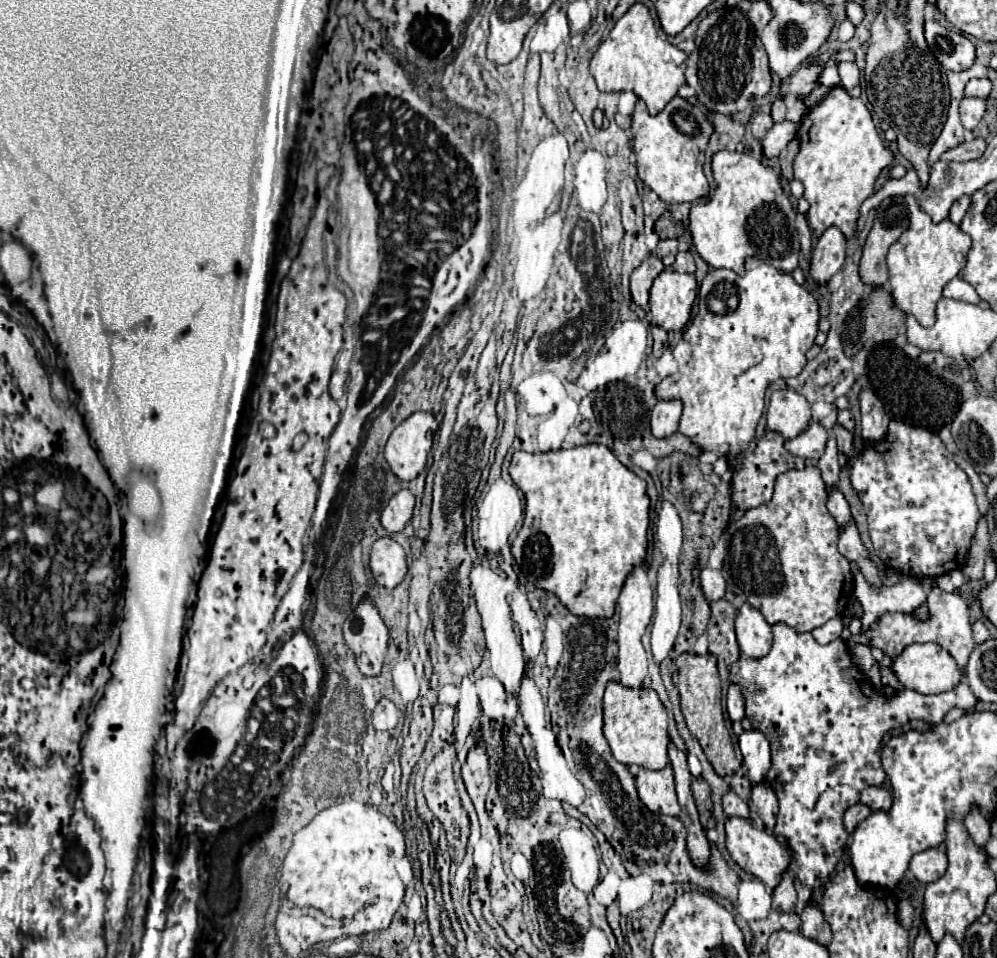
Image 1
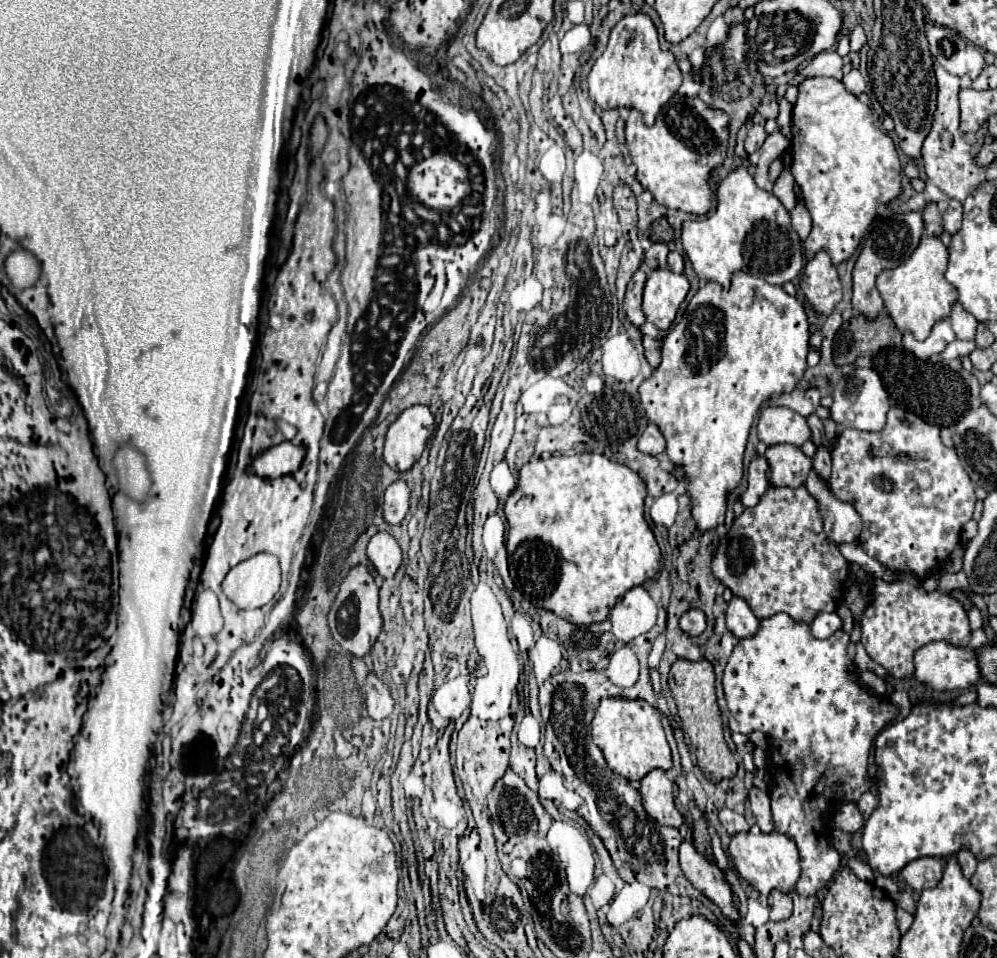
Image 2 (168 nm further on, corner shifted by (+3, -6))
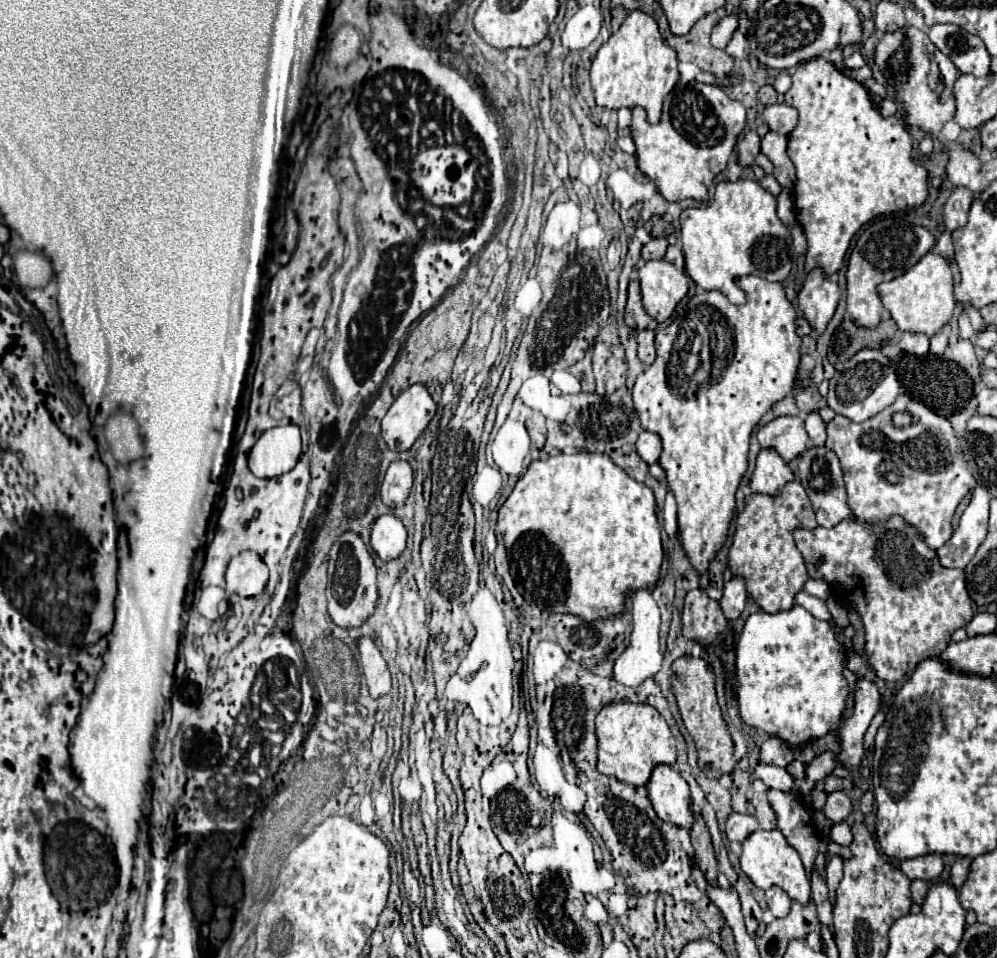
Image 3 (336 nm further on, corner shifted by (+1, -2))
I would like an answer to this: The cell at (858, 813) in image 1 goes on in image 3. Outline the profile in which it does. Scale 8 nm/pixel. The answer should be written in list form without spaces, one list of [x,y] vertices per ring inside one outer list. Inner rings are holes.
[[[831,792],[823,806],[823,814],[831,822],[843,822],[851,814],[851,800],[843,792]]]

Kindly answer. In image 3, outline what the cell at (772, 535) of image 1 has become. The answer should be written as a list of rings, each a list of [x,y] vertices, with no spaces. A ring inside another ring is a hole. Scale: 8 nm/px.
[[[793,480],[787,482],[779,496],[751,494],[745,510],[735,522],[735,540],[729,550],[729,568],[747,582],[749,596],[769,614],[795,606],[795,592],[803,590],[807,582],[807,568],[801,552],[795,546],[795,528],[815,528],[815,512],[807,498],[805,488]]]

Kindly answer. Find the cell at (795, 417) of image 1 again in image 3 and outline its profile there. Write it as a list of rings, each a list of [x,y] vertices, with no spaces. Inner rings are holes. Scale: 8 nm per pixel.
[[[779,416],[771,420],[763,428],[759,428],[757,440],[761,448],[773,448],[775,452],[779,452],[785,462],[791,462],[811,446],[801,416]]]

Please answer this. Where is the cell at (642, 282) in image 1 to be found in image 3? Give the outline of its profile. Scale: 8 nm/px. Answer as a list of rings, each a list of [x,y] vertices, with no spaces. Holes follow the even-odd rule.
[[[639,280],[629,282],[629,296],[625,306],[625,324],[633,330],[645,330],[649,326],[649,314],[641,306],[641,288]]]

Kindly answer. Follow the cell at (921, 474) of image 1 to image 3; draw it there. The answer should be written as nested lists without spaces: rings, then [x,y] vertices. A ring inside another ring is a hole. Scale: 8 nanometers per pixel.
[[[899,394],[891,406],[859,424],[837,414],[827,424],[825,446],[839,456],[847,504],[857,520],[877,524],[887,520],[887,516],[899,514],[907,524],[919,528],[923,540],[933,550],[939,550],[951,538],[955,508],[975,488],[975,480],[947,418],[943,438],[943,416],[907,394]],[[899,416],[907,418],[897,422],[895,418]]]

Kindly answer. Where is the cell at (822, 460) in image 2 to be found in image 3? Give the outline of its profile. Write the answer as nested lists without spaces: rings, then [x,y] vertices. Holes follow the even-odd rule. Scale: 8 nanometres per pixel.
[[[809,412],[809,414],[805,416],[805,430],[807,430],[807,434],[809,434],[809,438],[811,438],[811,442],[813,442],[815,446],[825,444],[825,440],[827,440],[825,422],[823,422],[823,418],[819,416],[819,412]]]

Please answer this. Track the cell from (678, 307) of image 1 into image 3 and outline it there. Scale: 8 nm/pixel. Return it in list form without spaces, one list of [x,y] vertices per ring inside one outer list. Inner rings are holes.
[[[649,260],[639,268],[639,284],[645,312],[659,324],[665,322],[687,294],[687,274],[667,260]]]

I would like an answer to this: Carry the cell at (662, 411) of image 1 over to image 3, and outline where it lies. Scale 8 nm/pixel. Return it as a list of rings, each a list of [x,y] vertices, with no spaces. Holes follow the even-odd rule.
[[[643,430],[639,434],[639,440],[637,440],[637,454],[647,462],[647,464],[653,464],[659,460],[661,456],[661,438],[653,432],[647,432]]]

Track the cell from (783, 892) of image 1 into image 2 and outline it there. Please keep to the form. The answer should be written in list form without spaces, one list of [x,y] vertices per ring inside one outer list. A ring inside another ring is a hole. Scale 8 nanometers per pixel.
[[[773,890],[769,894],[769,908],[771,908],[771,920],[787,920],[793,912],[793,900],[789,894]]]

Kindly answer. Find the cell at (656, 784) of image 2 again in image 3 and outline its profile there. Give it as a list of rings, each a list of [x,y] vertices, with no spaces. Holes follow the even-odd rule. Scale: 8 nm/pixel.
[[[657,766],[647,784],[649,798],[661,820],[673,822],[681,828],[693,826],[691,790],[689,784],[671,766]]]

